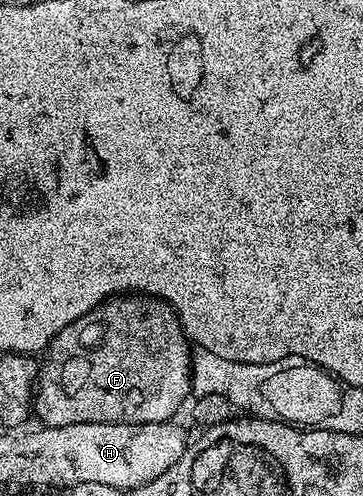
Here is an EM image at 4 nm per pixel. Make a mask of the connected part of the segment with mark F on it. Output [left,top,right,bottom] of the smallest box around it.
[35,295,193,427]

